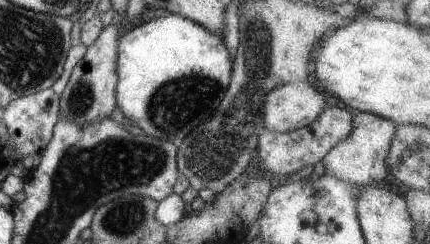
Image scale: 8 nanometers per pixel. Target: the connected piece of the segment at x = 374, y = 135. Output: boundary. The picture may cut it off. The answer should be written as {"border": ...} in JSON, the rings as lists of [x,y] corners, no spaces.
{"border":[[[352,112],[351,124],[350,133],[338,140],[322,157],[324,173],[358,187],[380,185],[388,175],[385,159],[397,125],[389,119],[368,112]]]}

